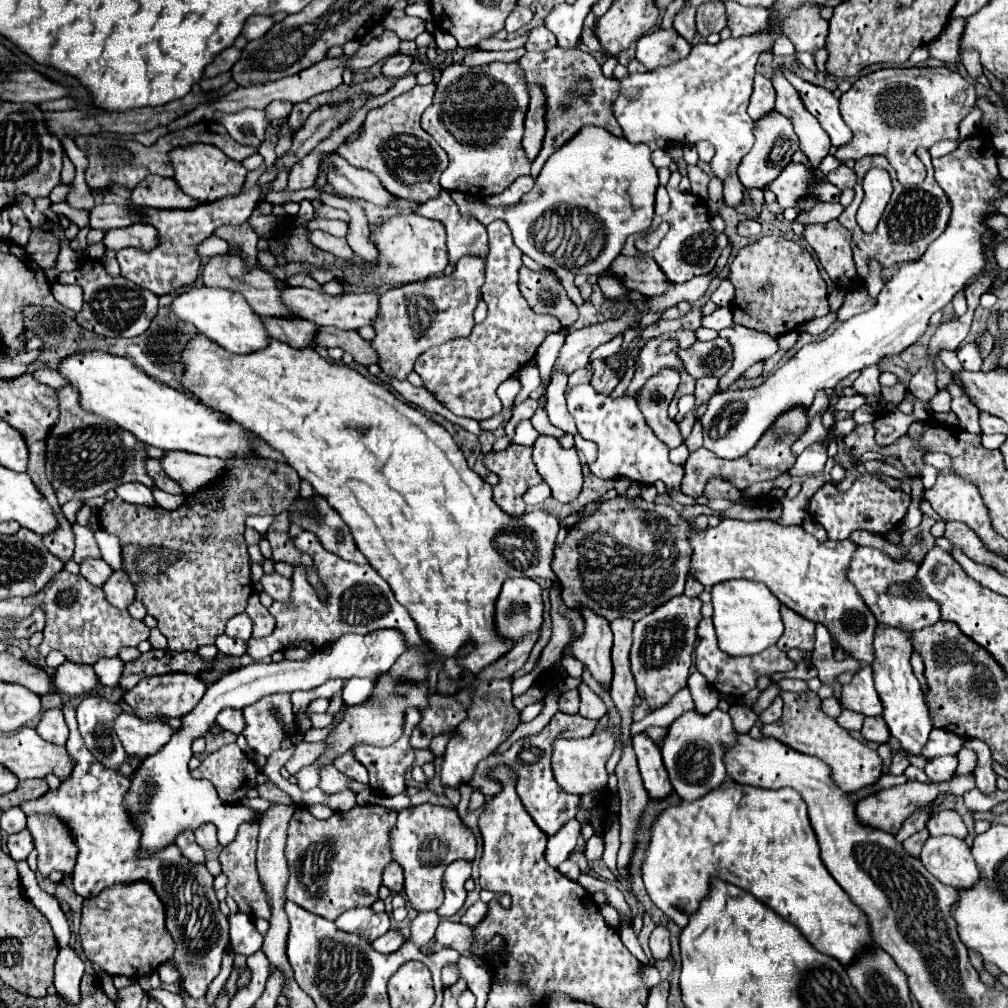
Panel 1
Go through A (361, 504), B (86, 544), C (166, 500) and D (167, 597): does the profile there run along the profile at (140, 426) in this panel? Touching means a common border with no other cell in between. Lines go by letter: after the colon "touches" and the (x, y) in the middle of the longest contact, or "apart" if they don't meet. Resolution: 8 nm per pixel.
A: touches (212, 408)
B: apart
C: apart
D: touches (238, 456)

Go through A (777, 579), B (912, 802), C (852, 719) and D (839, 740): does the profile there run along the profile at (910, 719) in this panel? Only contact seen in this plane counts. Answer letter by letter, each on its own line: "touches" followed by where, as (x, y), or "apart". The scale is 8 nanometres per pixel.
A: touches (873, 647)
B: apart
C: apart
D: apart

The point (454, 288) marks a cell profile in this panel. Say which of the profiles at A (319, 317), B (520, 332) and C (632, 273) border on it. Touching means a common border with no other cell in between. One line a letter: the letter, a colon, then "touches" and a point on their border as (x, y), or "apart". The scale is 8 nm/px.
A: touches (377, 311)
B: touches (441, 344)
C: apart

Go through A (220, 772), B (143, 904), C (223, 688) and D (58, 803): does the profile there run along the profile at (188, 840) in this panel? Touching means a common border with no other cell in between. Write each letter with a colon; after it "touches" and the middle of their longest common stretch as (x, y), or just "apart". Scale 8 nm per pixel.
A: apart
B: apart
C: touches (181, 833)
D: touches (185, 858)

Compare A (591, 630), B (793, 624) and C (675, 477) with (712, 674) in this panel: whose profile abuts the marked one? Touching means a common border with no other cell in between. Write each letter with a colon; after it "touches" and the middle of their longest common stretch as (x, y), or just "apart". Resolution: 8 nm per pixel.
A: apart
B: touches (780, 649)
C: apart

